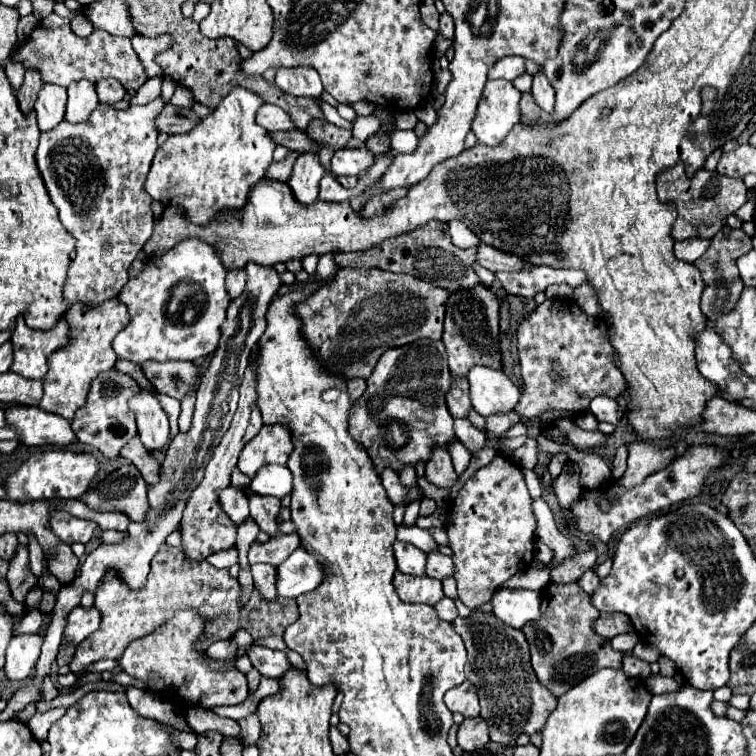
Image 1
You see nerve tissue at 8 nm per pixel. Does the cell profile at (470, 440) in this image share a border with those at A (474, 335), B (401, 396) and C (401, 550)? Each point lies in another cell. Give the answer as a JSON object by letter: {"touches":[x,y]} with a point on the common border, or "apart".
{"A":"apart","B":{"touches":[453,428]},"C":"apart"}

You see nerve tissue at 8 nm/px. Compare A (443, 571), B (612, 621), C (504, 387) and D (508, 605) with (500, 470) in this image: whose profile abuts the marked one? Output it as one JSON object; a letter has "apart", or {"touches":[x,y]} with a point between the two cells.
{"A":{"touches":[453,566]},"B":"apart","C":"apart","D":{"touches":[494,592]}}

